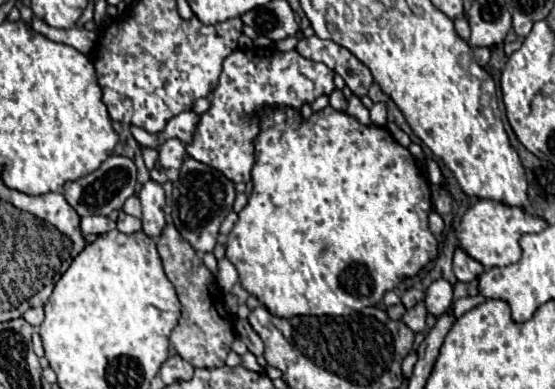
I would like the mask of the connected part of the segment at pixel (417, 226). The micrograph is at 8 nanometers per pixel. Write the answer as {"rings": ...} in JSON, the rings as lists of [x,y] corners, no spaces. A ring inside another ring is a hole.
{"rings":[[[330,105],[324,107],[322,111],[314,111],[314,113],[310,115],[310,119],[304,119],[302,113],[300,113],[298,109],[262,109],[256,117],[258,117],[258,121],[260,121],[260,133],[256,135],[256,141],[254,141],[254,157],[256,157],[254,167],[252,167],[252,183],[254,183],[254,187],[252,187],[252,193],[250,193],[250,197],[248,197],[246,207],[238,213],[238,221],[236,221],[234,229],[232,229],[230,235],[228,235],[228,241],[226,241],[226,257],[228,257],[228,259],[232,261],[232,265],[236,267],[238,275],[240,275],[240,283],[242,283],[242,287],[244,287],[248,293],[256,295],[258,301],[264,303],[266,309],[268,309],[272,315],[278,315],[278,317],[294,317],[294,315],[348,315],[348,313],[360,311],[360,309],[364,309],[364,307],[374,307],[374,305],[378,305],[378,303],[382,301],[382,297],[384,297],[386,291],[398,287],[406,277],[414,277],[414,275],[416,275],[416,273],[418,273],[428,261],[432,261],[432,259],[436,257],[436,253],[438,253],[438,251],[436,251],[438,243],[436,243],[434,235],[432,235],[430,229],[428,229],[428,215],[430,215],[430,211],[432,211],[430,185],[428,185],[424,173],[420,171],[420,167],[416,165],[414,157],[410,155],[410,151],[408,151],[406,147],[402,147],[402,145],[392,137],[392,133],[390,133],[386,127],[378,127],[378,125],[362,125],[362,123],[358,123],[358,119],[346,115],[344,111],[336,111],[336,109],[332,109]]]}

